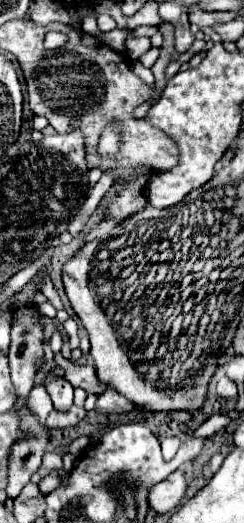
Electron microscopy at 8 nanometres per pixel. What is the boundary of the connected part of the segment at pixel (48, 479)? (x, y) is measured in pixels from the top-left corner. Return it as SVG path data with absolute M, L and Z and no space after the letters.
M53 470L51 474L47 474L41 482L39 482L39 492L45 496L47 492L53 492L57 486L59 486L59 478L57 478L57 474L55 474L57 470Z

